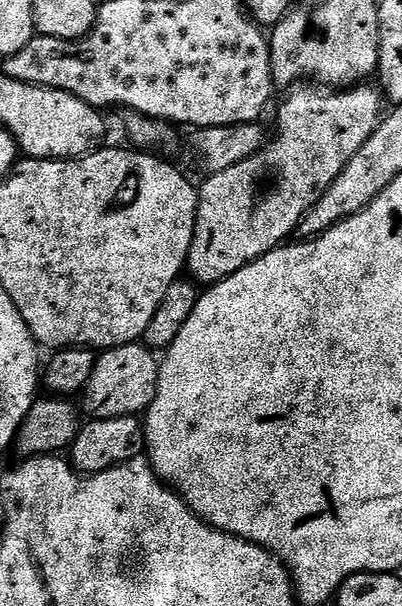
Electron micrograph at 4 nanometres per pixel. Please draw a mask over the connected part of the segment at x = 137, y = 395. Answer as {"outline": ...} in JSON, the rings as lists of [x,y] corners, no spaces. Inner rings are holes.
{"outline":[[[138,341],[102,350],[97,355],[95,369],[91,369],[91,377],[87,381],[83,394],[80,396],[80,399],[82,398],[80,406],[83,408],[83,411],[83,406],[85,406],[86,416],[89,419],[110,419],[111,417],[123,415],[140,416],[149,410],[151,401],[155,401],[160,372],[161,364],[158,356],[150,351],[144,342]]]}

